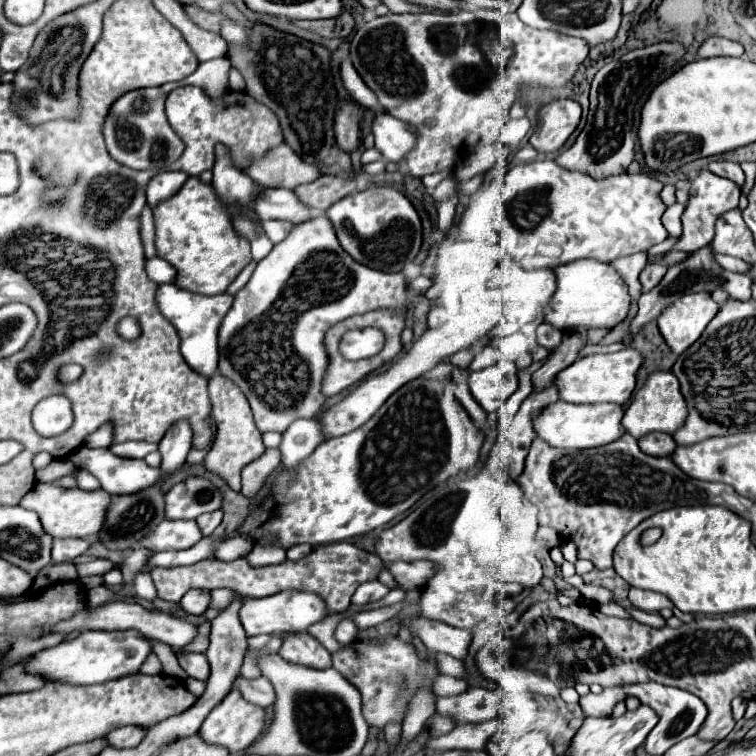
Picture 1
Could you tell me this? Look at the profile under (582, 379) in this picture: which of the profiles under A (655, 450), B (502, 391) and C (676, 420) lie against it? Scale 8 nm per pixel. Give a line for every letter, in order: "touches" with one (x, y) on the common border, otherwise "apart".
A: apart
B: apart
C: touches (631, 397)

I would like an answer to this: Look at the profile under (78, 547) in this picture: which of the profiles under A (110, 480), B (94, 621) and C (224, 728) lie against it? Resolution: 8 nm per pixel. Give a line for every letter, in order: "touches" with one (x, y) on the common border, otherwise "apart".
A: apart
B: apart
C: apart

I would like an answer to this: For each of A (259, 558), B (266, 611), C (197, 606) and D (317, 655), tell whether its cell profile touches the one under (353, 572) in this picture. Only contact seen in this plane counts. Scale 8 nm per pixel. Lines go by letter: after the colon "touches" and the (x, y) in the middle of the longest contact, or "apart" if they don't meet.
A: touches (264, 565)
B: touches (295, 589)
C: touches (194, 588)
D: apart

